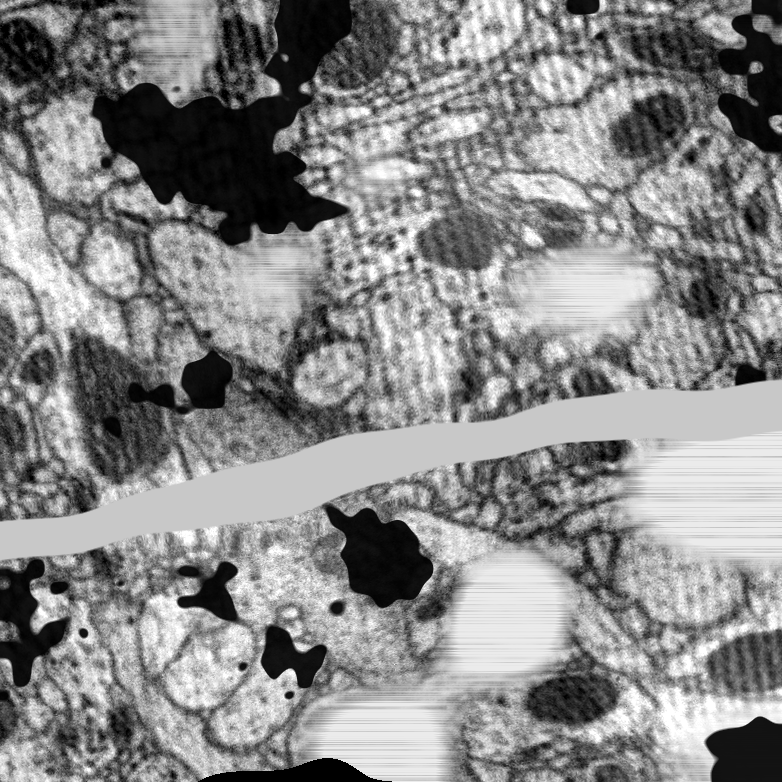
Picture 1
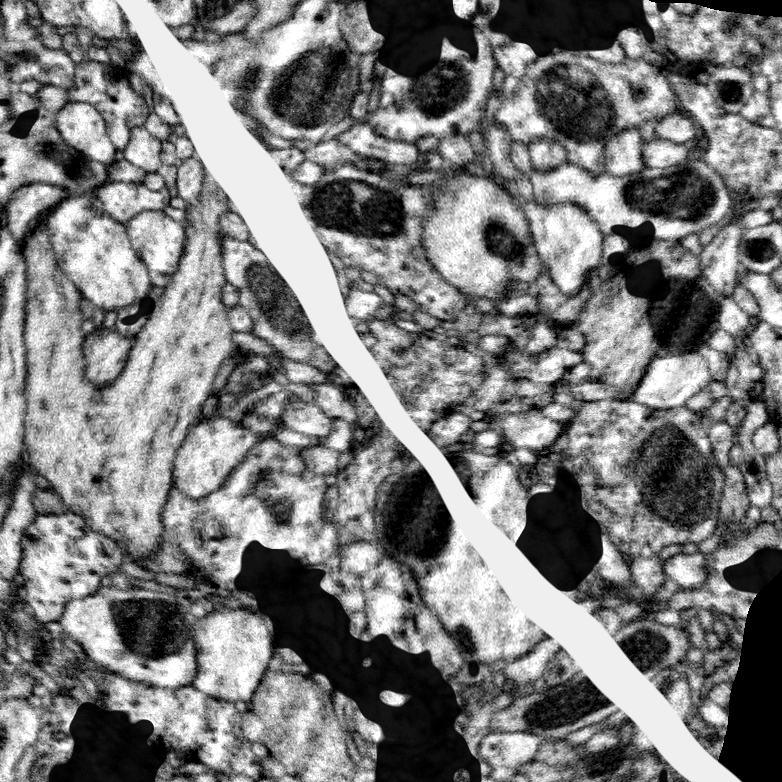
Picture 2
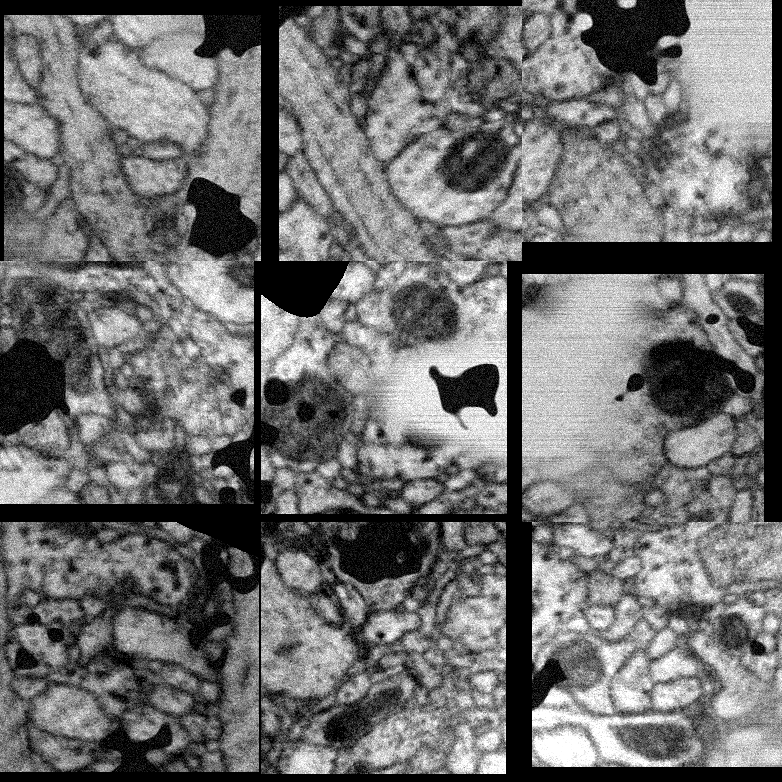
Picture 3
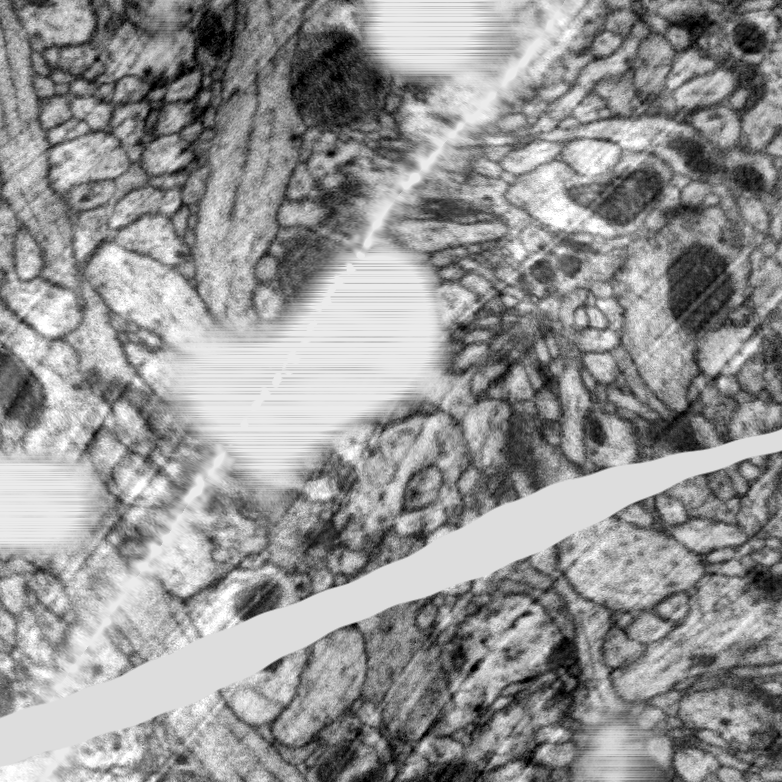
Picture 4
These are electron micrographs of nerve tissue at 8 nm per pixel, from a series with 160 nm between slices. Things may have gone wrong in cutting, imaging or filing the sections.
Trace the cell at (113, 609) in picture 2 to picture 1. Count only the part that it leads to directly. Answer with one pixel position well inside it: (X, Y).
(209, 668)

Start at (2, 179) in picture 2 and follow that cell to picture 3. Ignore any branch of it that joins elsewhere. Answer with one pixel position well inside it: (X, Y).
(66, 754)

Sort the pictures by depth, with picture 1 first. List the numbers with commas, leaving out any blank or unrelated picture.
1, 4, 3, 2

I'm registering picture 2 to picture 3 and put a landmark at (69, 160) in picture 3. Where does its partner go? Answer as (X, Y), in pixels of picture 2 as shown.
(32, 348)

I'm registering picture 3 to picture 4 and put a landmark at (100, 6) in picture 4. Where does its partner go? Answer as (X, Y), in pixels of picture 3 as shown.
(86, 557)

